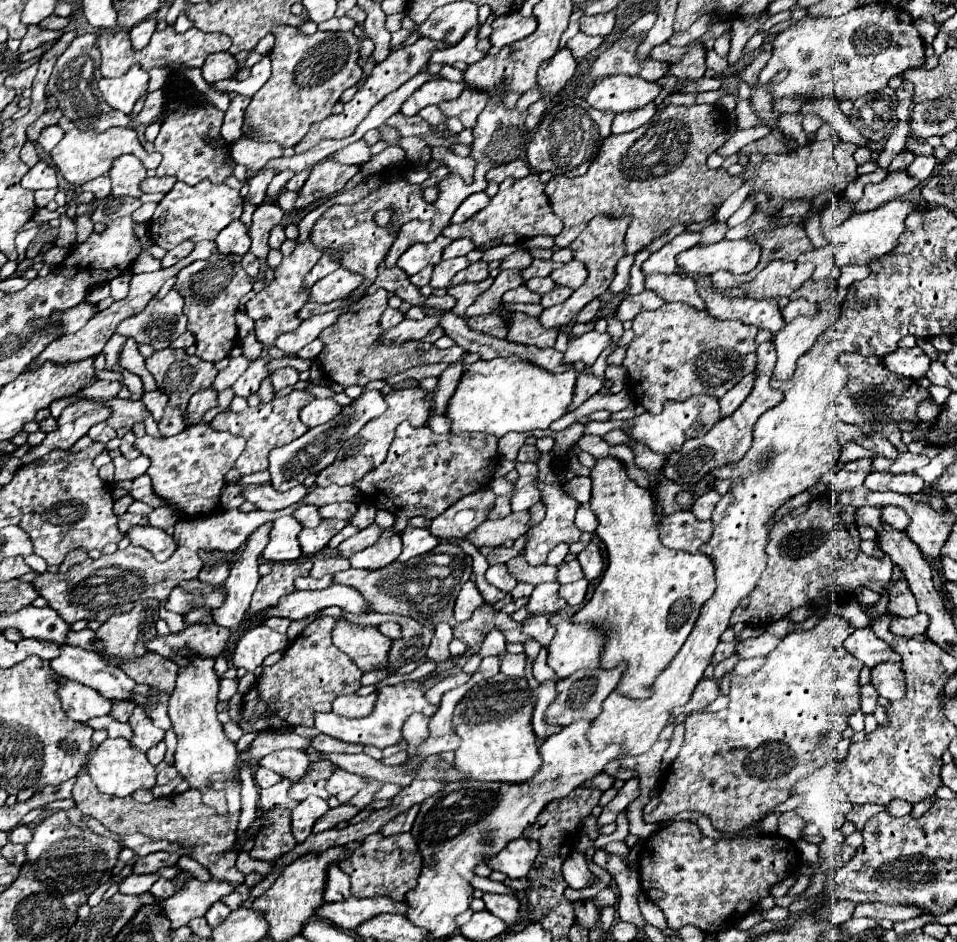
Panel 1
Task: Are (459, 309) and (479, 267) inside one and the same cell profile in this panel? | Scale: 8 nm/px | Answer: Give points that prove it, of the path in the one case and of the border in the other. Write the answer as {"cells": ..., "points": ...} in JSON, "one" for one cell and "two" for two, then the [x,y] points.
{"cells":"two","points":[[450,288],[456,287],[457,285],[461,285],[461,283],[480,283],[481,281],[484,281],[485,279],[487,279],[487,277],[490,276]]}

